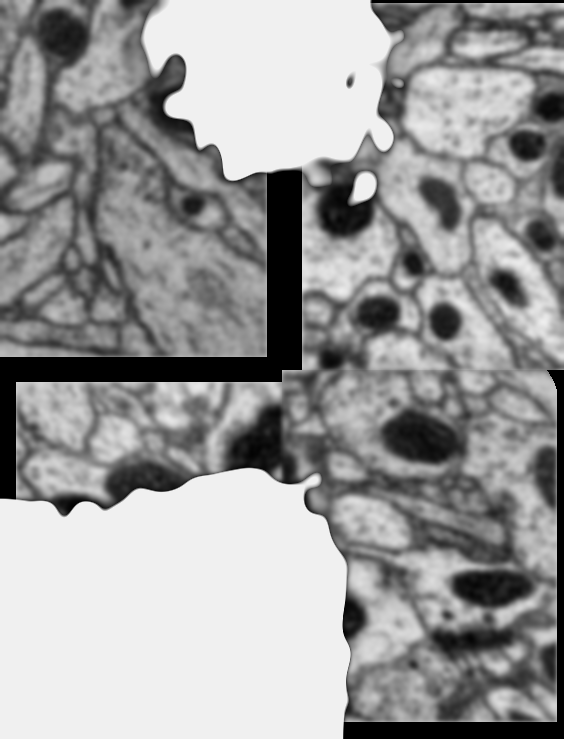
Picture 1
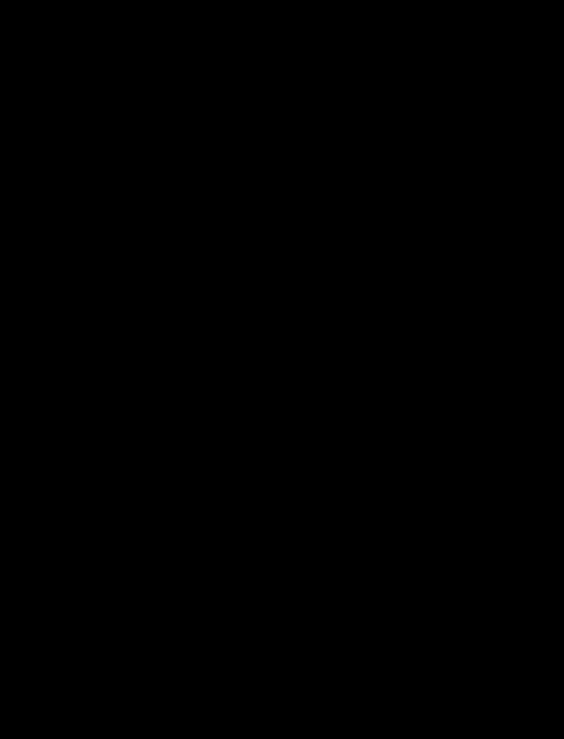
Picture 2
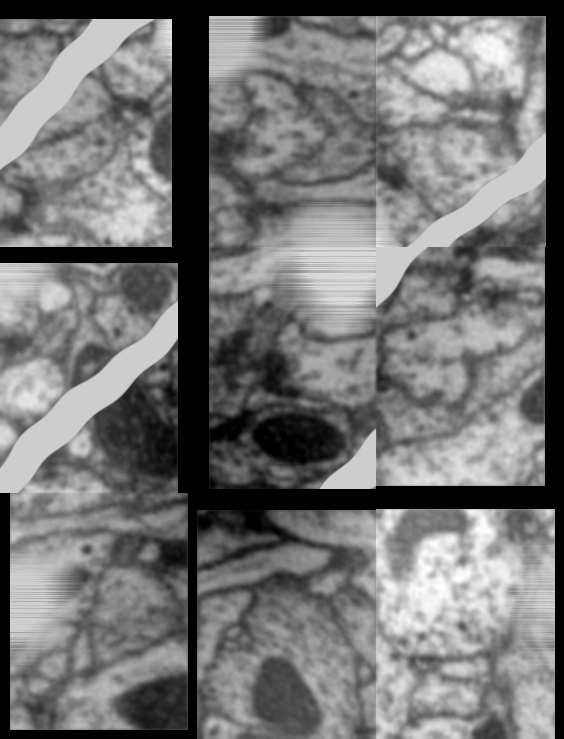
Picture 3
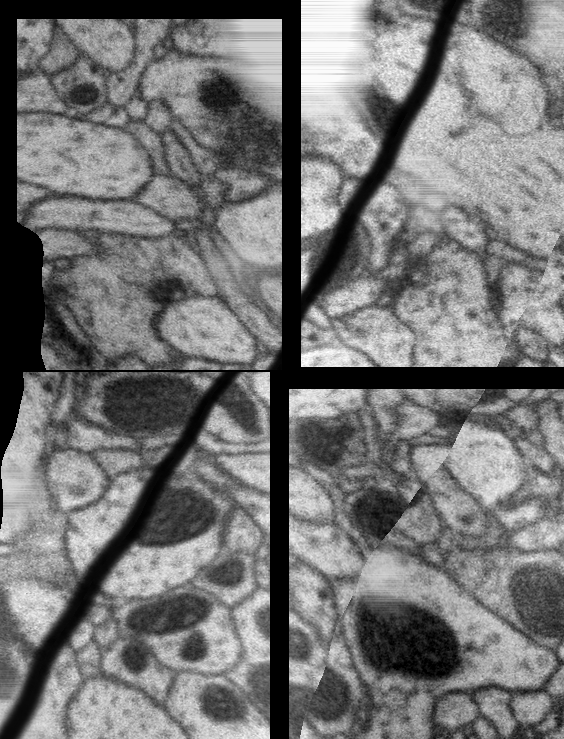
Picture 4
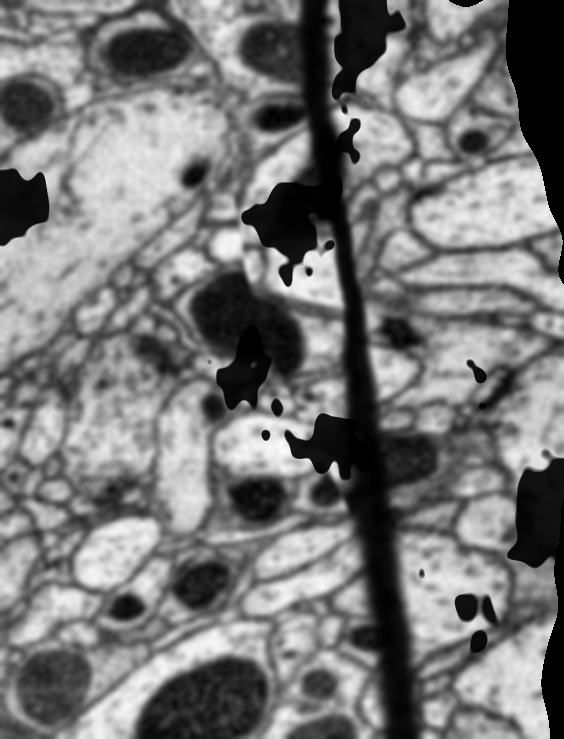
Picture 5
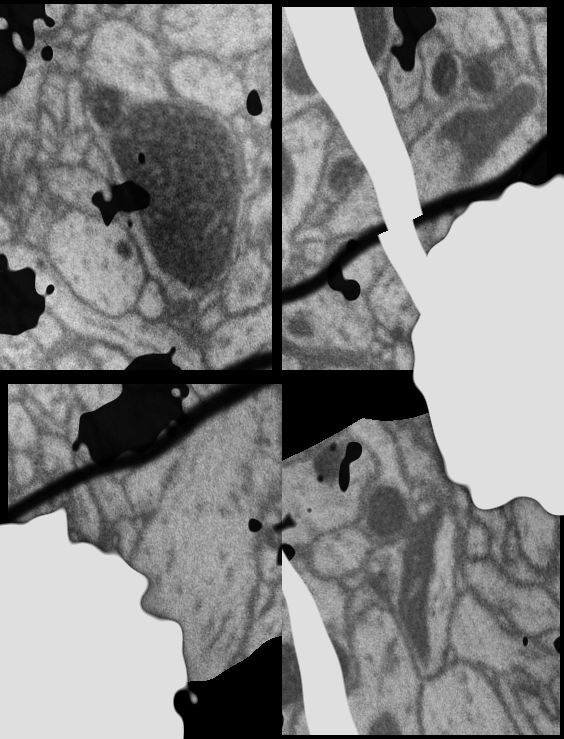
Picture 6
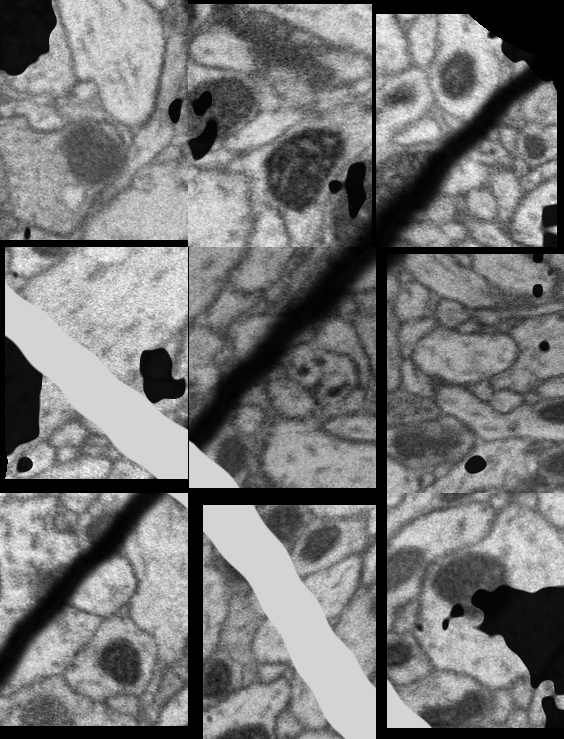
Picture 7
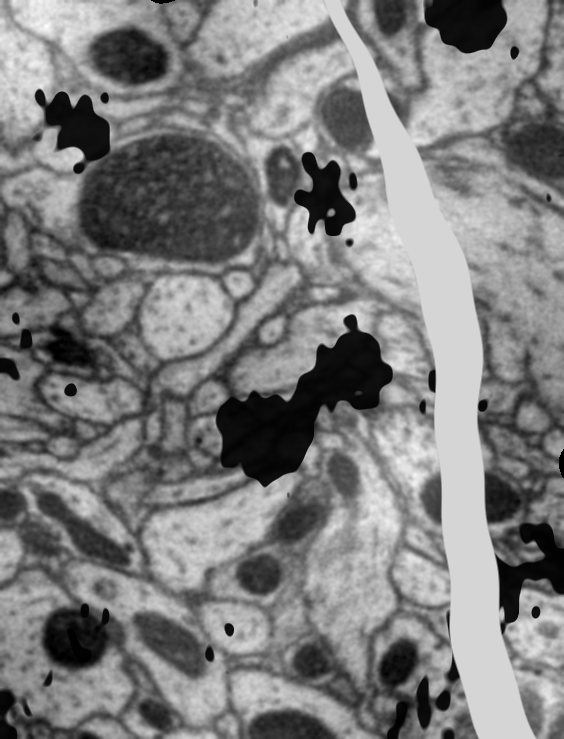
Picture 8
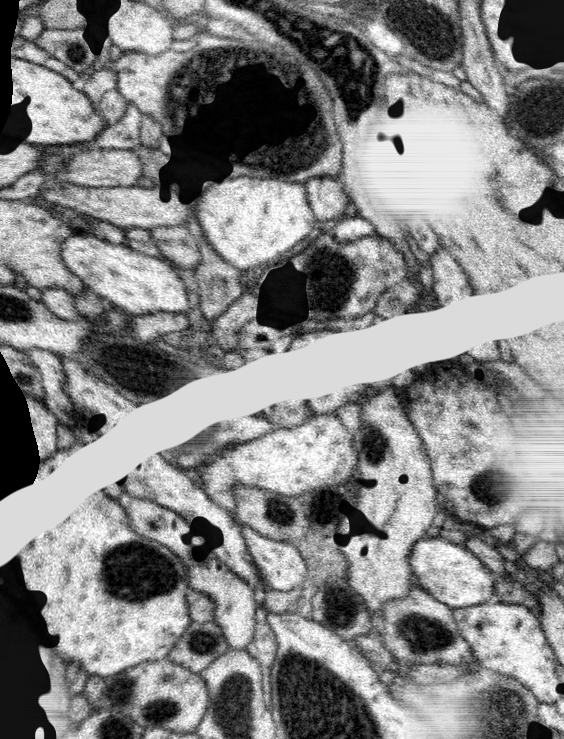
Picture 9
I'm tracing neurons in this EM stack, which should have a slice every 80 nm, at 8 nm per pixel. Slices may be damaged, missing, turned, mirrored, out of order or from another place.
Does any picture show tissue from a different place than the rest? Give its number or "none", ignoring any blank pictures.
3

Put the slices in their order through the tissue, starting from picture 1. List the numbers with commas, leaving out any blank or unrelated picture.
1, 6, 8, 7, 9, 5, 4

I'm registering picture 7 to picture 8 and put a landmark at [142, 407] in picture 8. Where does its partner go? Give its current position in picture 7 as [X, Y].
[416, 357]

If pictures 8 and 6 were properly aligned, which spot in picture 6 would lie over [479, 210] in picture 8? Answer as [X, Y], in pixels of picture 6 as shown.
[257, 403]

